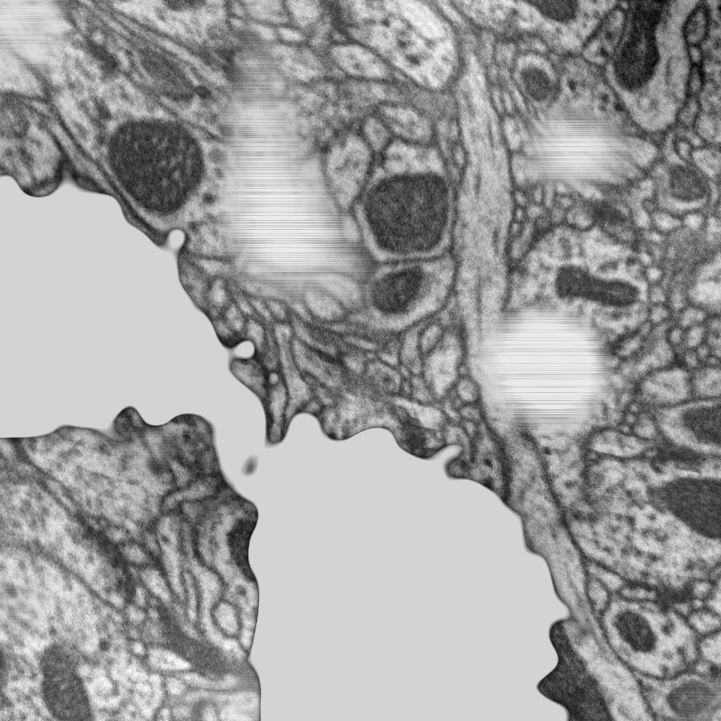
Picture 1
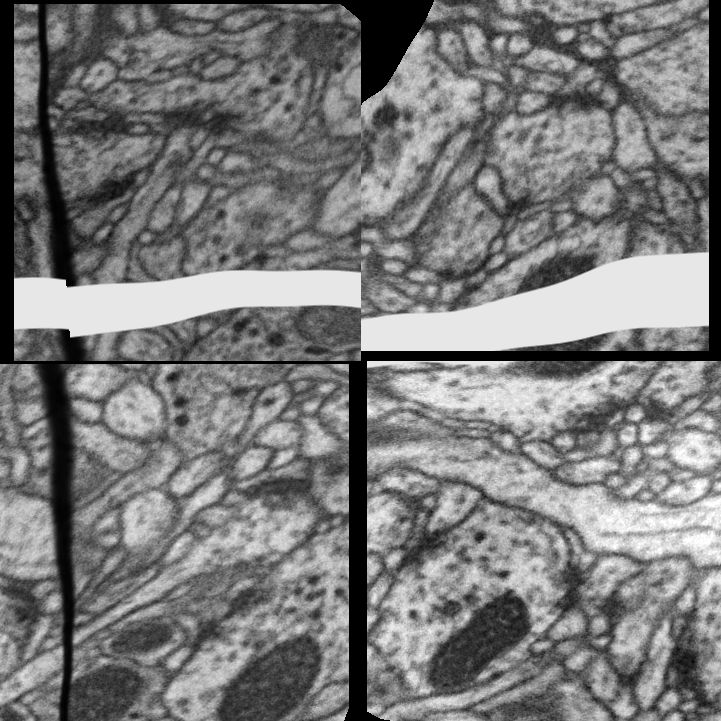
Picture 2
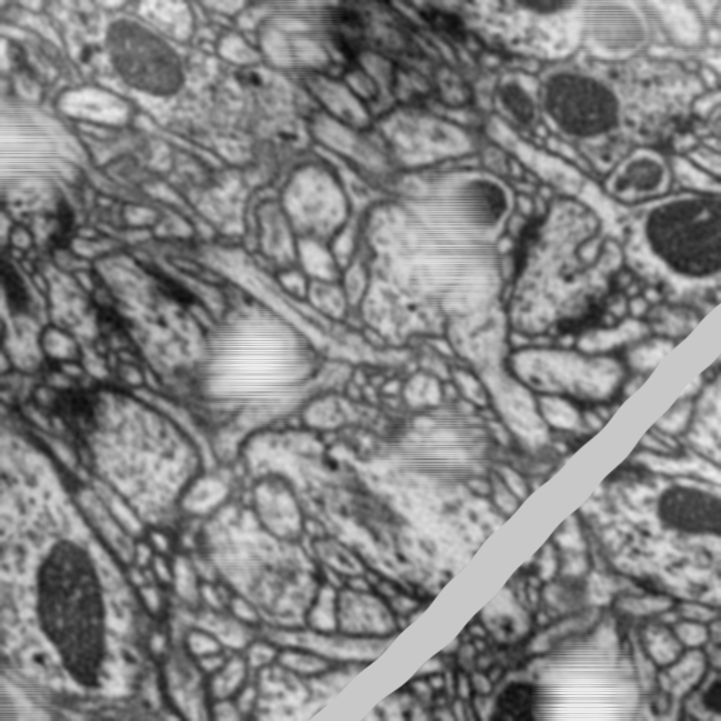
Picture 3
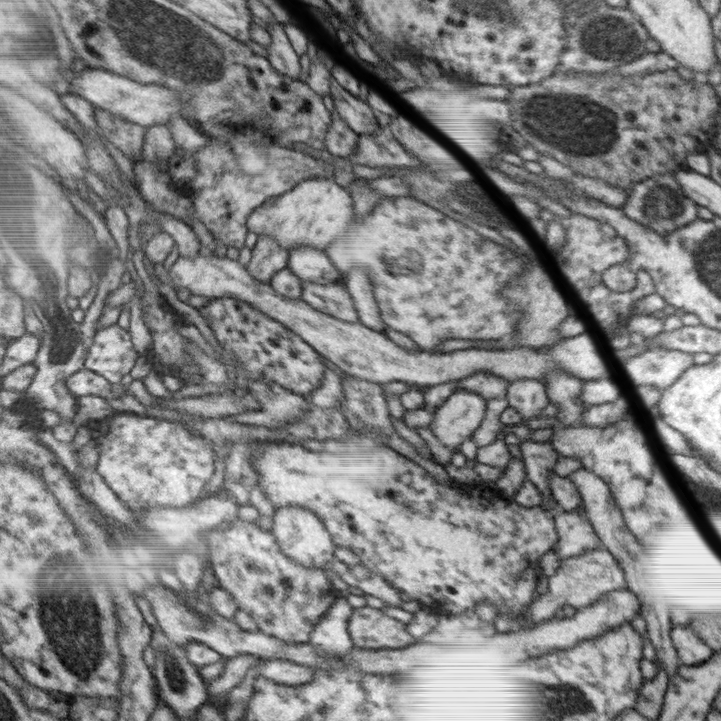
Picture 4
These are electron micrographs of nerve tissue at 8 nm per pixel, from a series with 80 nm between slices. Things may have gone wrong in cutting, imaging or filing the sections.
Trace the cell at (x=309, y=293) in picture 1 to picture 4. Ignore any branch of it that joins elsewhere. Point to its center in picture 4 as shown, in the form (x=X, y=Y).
(x=334, y=301)

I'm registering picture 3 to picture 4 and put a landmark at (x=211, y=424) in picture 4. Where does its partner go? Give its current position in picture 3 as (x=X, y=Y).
(x=196, y=409)

